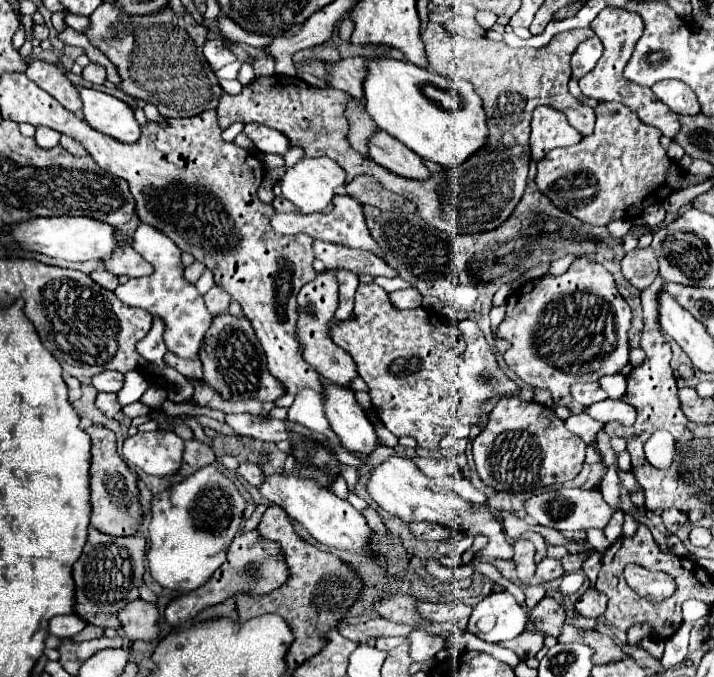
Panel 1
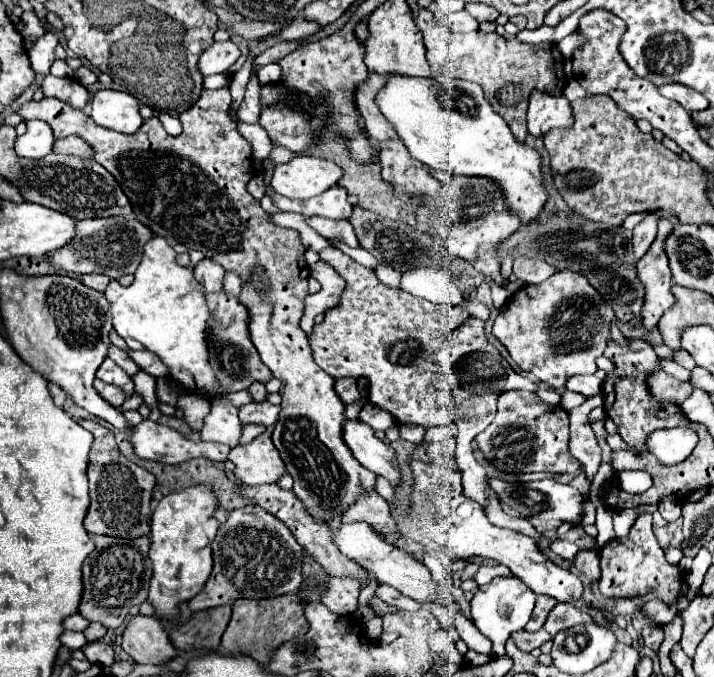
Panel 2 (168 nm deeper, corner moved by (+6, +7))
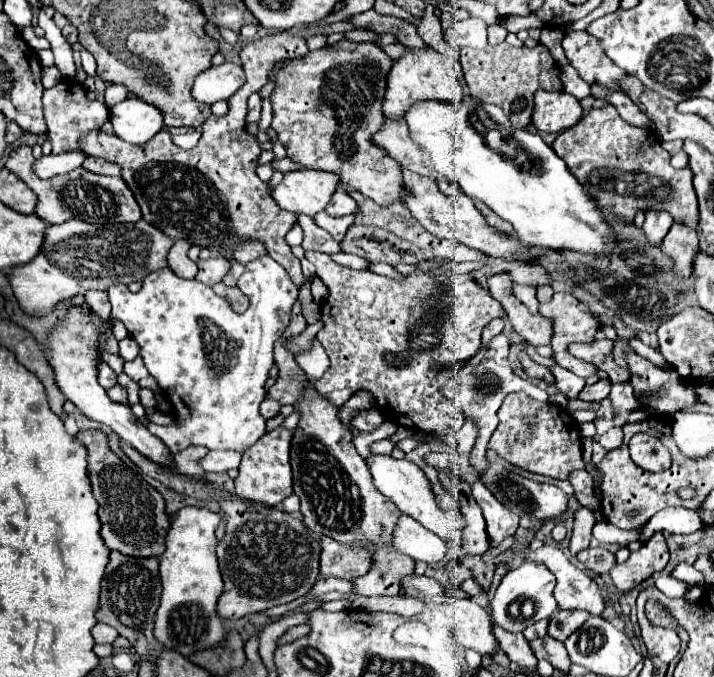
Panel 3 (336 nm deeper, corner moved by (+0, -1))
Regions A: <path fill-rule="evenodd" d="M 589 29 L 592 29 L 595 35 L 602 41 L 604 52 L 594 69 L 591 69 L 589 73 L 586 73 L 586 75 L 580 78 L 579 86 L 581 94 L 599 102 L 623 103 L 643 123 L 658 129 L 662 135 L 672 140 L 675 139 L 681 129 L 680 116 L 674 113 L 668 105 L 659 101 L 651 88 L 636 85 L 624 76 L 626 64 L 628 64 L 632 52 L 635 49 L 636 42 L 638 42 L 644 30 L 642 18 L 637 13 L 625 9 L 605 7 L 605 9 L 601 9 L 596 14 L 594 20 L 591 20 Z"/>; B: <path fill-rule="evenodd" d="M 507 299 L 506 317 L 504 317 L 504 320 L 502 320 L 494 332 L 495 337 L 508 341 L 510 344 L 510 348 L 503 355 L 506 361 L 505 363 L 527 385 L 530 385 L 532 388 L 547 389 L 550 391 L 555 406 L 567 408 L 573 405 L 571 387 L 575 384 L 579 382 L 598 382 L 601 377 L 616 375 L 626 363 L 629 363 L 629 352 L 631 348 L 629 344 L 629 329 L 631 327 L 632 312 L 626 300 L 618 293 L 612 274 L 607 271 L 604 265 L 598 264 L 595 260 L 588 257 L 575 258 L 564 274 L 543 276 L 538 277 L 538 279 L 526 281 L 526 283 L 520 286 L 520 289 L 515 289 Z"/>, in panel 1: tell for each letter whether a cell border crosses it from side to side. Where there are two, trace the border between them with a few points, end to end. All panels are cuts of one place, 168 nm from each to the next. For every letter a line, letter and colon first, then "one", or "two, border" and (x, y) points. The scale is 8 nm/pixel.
A: one
B: one

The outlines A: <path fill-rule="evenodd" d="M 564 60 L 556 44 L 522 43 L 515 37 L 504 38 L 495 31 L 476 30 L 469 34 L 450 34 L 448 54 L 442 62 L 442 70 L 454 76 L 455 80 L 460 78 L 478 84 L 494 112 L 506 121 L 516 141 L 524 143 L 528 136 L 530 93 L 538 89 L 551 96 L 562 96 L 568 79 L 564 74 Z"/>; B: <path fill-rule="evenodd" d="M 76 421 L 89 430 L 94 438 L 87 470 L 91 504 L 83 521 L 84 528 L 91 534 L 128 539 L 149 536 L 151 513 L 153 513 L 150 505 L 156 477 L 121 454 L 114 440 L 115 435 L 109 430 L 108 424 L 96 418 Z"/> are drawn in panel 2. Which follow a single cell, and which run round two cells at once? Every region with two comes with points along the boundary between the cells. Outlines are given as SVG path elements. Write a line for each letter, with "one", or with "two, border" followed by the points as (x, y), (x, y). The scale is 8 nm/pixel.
A: one
B: one

